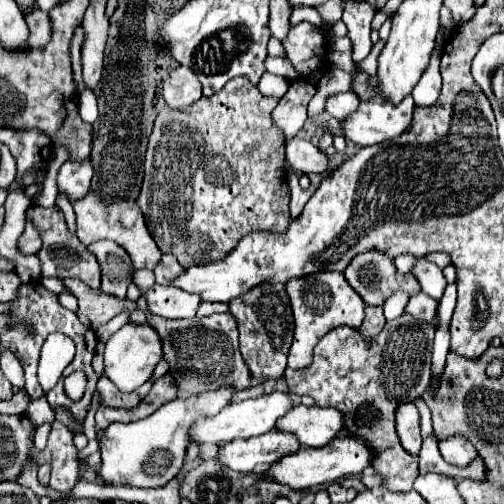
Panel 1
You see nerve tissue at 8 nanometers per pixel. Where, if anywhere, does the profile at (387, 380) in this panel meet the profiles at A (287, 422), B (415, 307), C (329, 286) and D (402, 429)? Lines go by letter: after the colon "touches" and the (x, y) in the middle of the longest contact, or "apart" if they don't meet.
A: touches (335, 408)
B: touches (418, 318)
C: touches (317, 343)
D: touches (396, 432)

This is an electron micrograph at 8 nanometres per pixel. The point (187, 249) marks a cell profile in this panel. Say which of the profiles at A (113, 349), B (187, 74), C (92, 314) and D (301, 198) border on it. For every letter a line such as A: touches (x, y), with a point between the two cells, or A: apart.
A: apart
B: touches (183, 109)
C: apart
D: touches (289, 196)

